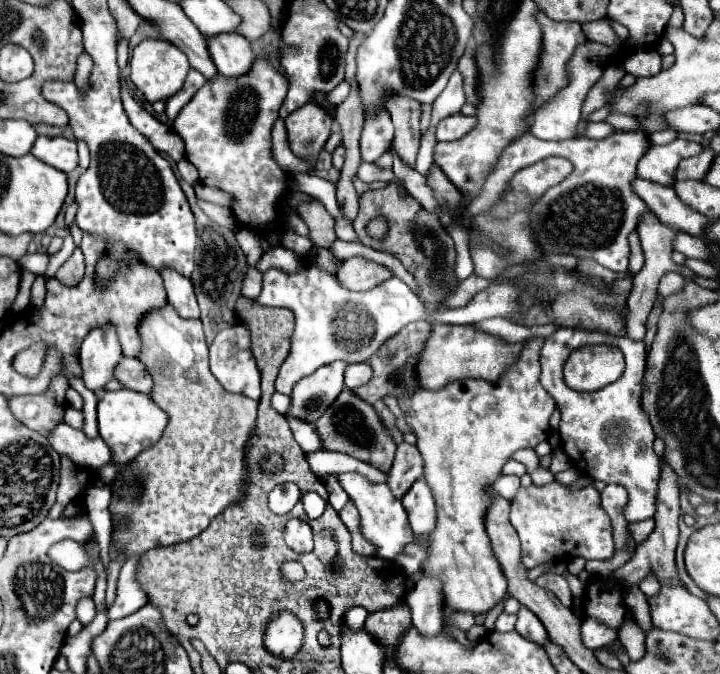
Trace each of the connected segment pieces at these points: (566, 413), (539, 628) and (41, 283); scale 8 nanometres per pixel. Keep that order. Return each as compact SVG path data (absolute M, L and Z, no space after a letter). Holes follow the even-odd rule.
M559 328L549 336L540 351L541 384L555 398L561 410L559 436L563 450L571 456L575 466L605 484L621 484L628 492L628 503L623 509L625 520L643 520L655 514L655 488L659 480L659 456L653 452L655 432L651 430L649 416L643 410L643 342L631 340L629 336L611 336L601 330L585 328ZM583 344L611 344L617 346L625 358L627 368L623 376L597 390L597 392L573 392L561 378L561 366L565 358Z
M521 608L521 610L519 610L519 620L517 620L517 624L515 624L515 630L517 630L523 638L539 644L541 648L545 648L545 644L547 644L547 640L549 640L547 632L545 632L545 628L543 628L543 624L541 624L541 620L539 620L533 612L529 612L527 608Z
M37 276L37 280L31 286L31 308L41 308L45 300L45 278Z

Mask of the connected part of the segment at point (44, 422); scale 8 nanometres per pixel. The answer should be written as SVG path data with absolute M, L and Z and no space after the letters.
M53 376L51 384L41 394L13 396L9 398L9 408L13 416L23 422L27 428L37 430L39 434L47 434L55 424L63 420L65 408L65 390L69 388L67 380L61 376Z

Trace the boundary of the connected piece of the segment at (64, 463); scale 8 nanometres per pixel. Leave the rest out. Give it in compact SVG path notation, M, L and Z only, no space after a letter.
M61 458L61 482L59 482L57 500L49 512L49 518L59 518L65 506L85 492L87 482L89 482L87 470L77 468L69 458Z

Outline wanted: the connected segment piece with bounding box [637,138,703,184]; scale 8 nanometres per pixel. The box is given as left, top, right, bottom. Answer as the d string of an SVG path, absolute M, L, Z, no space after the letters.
M677 138L665 146L651 146L639 160L637 174L651 182L673 184L673 172L677 164L683 158L699 154L701 150L703 150L701 144L693 140L683 140L683 138Z

